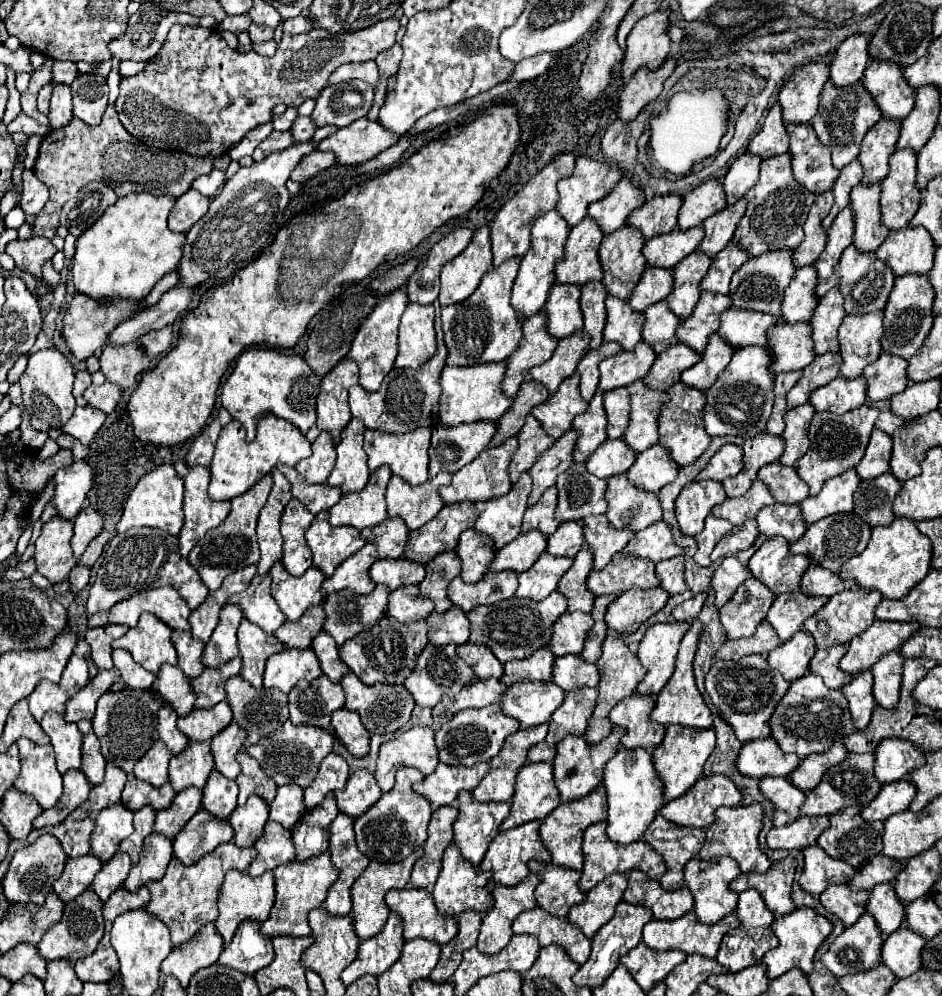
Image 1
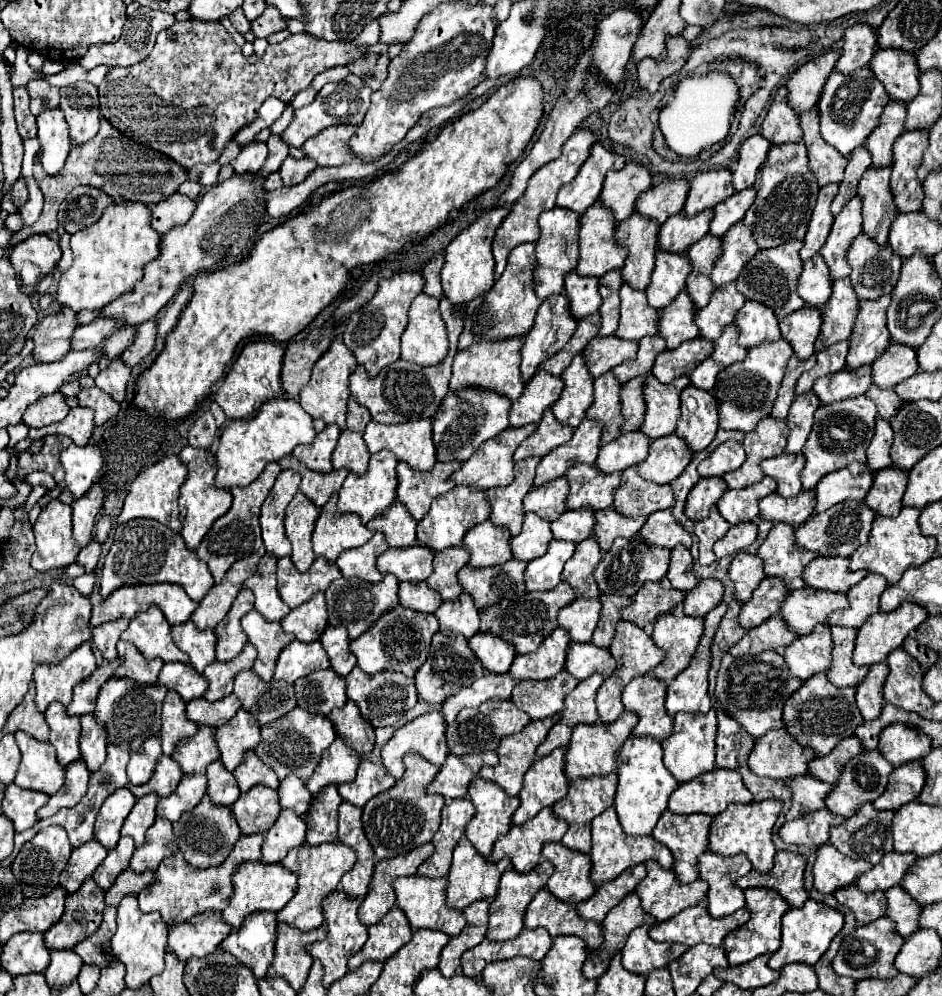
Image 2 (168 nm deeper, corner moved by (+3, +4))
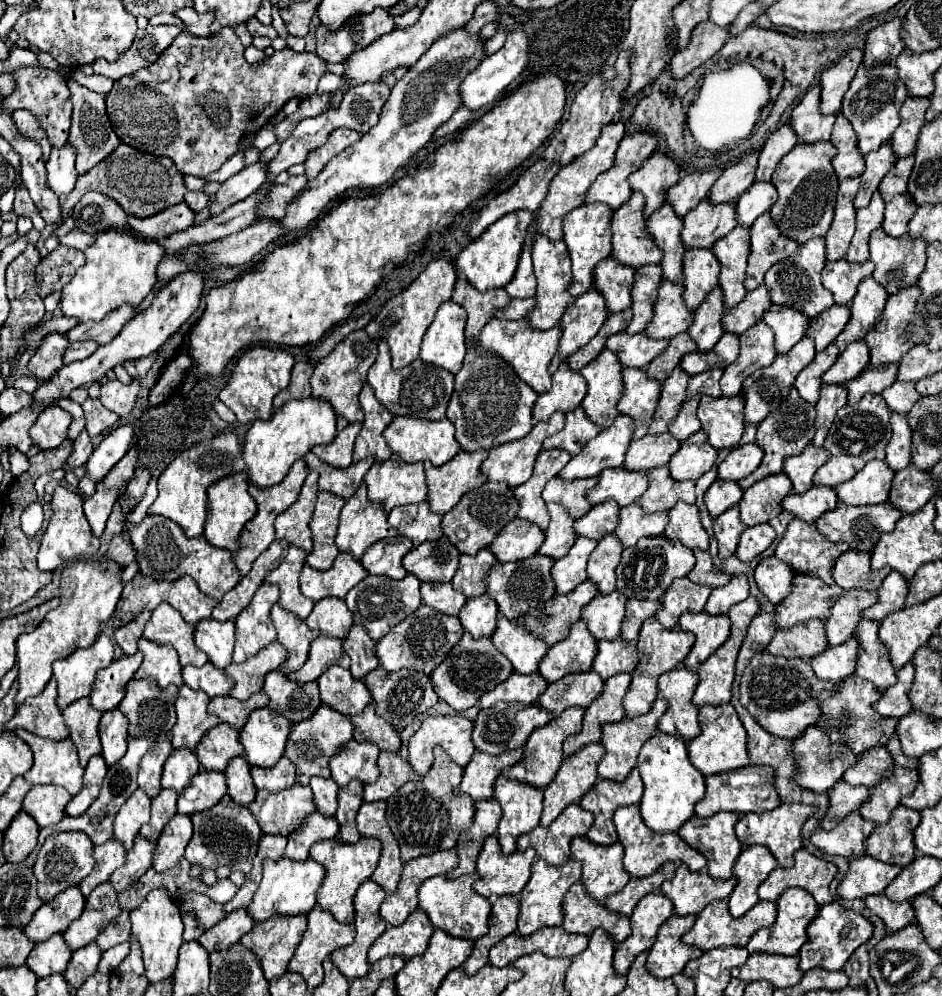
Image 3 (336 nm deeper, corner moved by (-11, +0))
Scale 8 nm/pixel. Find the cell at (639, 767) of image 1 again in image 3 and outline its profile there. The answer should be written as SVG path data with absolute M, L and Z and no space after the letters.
M656 733L640 749L638 771L644 783L644 795L640 799L642 821L654 833L676 833L682 823L694 815L694 805L704 797L706 791L702 773L688 761L686 741L682 737Z

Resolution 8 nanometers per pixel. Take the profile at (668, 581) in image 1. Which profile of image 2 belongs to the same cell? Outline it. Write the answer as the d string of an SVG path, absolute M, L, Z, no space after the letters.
M678 545L672 549L672 557L670 557L670 569L668 569L668 579L672 583L674 589L682 589L682 591L690 591L694 589L700 579L694 575L692 571L692 555L684 545Z

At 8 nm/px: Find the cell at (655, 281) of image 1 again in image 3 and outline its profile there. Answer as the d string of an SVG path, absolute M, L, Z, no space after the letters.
M686 249L682 273L682 299L688 309L696 309L696 305L704 301L710 289L718 285L720 263L716 261L714 253L710 253L710 249Z

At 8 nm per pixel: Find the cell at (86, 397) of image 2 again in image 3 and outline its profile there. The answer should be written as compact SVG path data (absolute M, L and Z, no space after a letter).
M86 399L82 407L86 415L86 431L90 433L90 437L108 433L108 429L112 429L120 421L120 417L110 409L104 409L104 405L98 399Z

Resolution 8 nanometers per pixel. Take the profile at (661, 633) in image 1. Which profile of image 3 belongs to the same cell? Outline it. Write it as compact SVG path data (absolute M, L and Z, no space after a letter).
M684 613L678 621L678 629L694 633L696 641L684 659L684 667L696 671L730 635L730 619L726 615L708 613Z

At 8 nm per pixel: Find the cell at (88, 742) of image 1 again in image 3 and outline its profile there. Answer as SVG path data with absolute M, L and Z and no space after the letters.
M118 709L106 711L100 717L98 733L100 733L102 757L104 757L106 765L114 765L118 759L124 757L126 737L128 737L126 729L128 729L128 721L122 717L122 713Z

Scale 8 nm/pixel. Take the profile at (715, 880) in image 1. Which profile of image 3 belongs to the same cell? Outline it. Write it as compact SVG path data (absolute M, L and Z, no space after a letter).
M762 845L748 847L738 855L738 859L734 861L736 887L728 897L732 917L744 915L758 903L756 889L772 869L776 869L776 859Z

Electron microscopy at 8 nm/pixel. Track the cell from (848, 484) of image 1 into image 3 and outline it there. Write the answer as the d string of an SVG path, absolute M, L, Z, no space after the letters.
M870 461L856 477L836 487L838 499L846 505L884 503L890 493L894 471L886 461Z

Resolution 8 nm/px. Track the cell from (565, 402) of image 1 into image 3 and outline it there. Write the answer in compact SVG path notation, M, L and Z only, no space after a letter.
M602 349L602 353L580 371L580 375L588 383L588 391L580 407L592 423L602 429L610 427L618 415L616 403L622 395L622 365L618 357L610 349Z

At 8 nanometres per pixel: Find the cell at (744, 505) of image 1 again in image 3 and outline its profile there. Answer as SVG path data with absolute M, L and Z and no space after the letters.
M784 473L758 481L756 485L744 491L744 497L740 501L740 521L746 527L768 523L772 517L776 517L782 511L780 501L790 491L792 491L792 483Z

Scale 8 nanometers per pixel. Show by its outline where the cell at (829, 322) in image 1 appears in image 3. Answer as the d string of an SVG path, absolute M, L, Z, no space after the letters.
M866 277L858 285L858 291L848 305L850 321L846 323L844 331L834 341L840 351L844 351L848 343L864 339L868 329L872 329L880 321L886 299L888 299L888 293L884 291L884 287L876 285L876 281L872 281L872 277Z

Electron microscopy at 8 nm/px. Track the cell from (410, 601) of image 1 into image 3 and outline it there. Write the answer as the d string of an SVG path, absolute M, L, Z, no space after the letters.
M422 583L420 593L424 605L430 605L432 609L446 615L458 615L466 601L466 597L452 589L450 583Z

